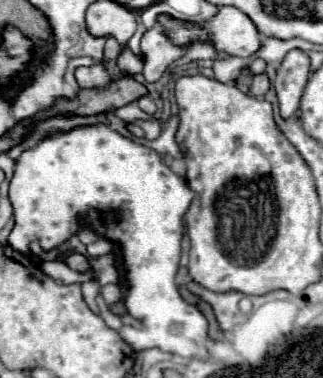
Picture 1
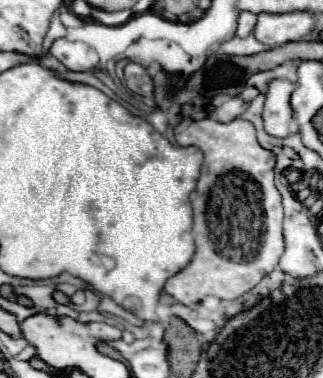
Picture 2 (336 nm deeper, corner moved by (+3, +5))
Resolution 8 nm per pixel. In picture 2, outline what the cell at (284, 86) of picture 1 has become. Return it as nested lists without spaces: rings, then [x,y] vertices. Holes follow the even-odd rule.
[[[271,80],[265,94],[265,110],[263,110],[263,124],[265,132],[275,138],[289,136],[289,122],[293,118],[293,110],[289,106],[289,96],[293,92],[293,84],[287,80]]]

